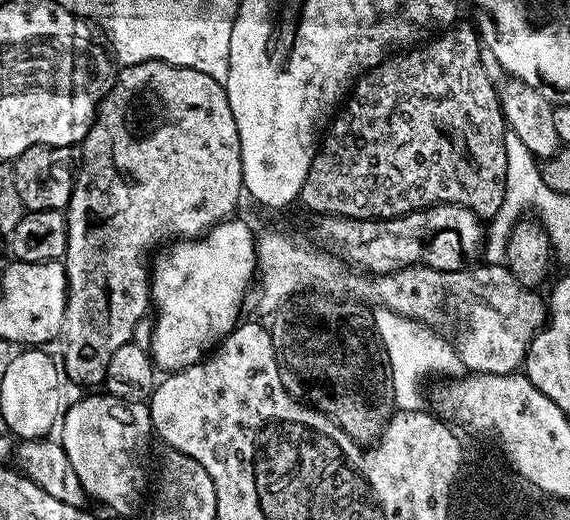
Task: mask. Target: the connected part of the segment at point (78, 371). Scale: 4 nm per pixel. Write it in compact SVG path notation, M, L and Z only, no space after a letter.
M149 60L139 64L125 65L117 73L110 93L102 100L102 105L98 108L98 115L94 118L94 125L82 139L80 163L76 168L72 198L66 204L64 212L67 224L67 250L64 257L66 309L60 333L60 341L62 340L60 364L64 369L65 379L67 376L74 384L101 385L105 381L108 362L112 362L112 354L116 354L116 350L120 350L120 346L131 343L136 322L151 311L151 269L148 267L148 261L151 259L152 253L167 242L180 239L193 240L195 237L205 236L211 228L216 227L222 221L231 219L237 213L234 211L238 208L238 199L241 196L244 196L242 147L240 146L240 134L236 130L236 118L232 118L232 106L228 106L228 94L224 85L216 82L216 78L208 78L208 74L200 74L200 70L181 68L163 60Z

